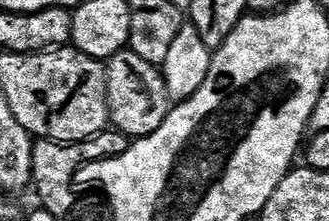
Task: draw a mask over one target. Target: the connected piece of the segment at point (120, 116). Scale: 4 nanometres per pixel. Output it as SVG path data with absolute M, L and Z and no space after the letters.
M127 48L107 59L106 96L109 123L129 140L145 138L158 132L158 128L162 128L162 120L166 120L170 109L170 99L161 67L142 60L142 56Z

